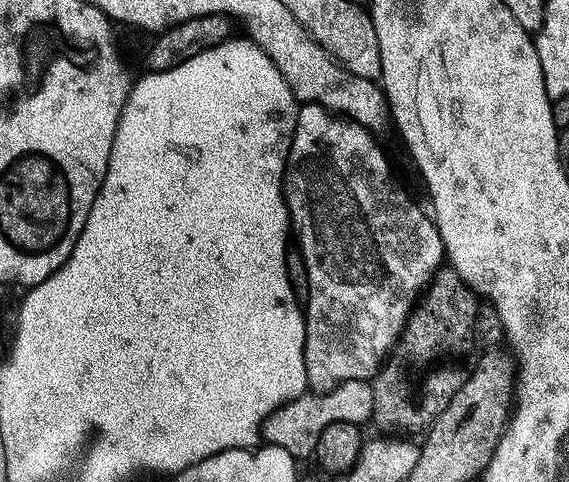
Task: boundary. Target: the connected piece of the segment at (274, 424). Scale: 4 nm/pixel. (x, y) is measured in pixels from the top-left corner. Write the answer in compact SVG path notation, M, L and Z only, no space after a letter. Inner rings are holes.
M351 379L350 381L344 381L343 383L339 383L335 387L331 387L325 393L318 393L316 391L306 391L301 394L301 396L296 397L295 399L291 399L286 403L283 407L279 407L276 411L273 412L271 416L265 421L265 424L261 427L261 435L265 445L274 445L275 447L279 447L283 451L287 451L291 456L295 459L302 459L301 457L309 457L312 458L314 454L317 452L317 444L319 443L319 435L323 435L323 431L327 431L327 427L331 427L331 423L351 423L352 425L361 427L364 426L364 421L367 422L373 416L373 387L369 381L360 381L359 379Z

